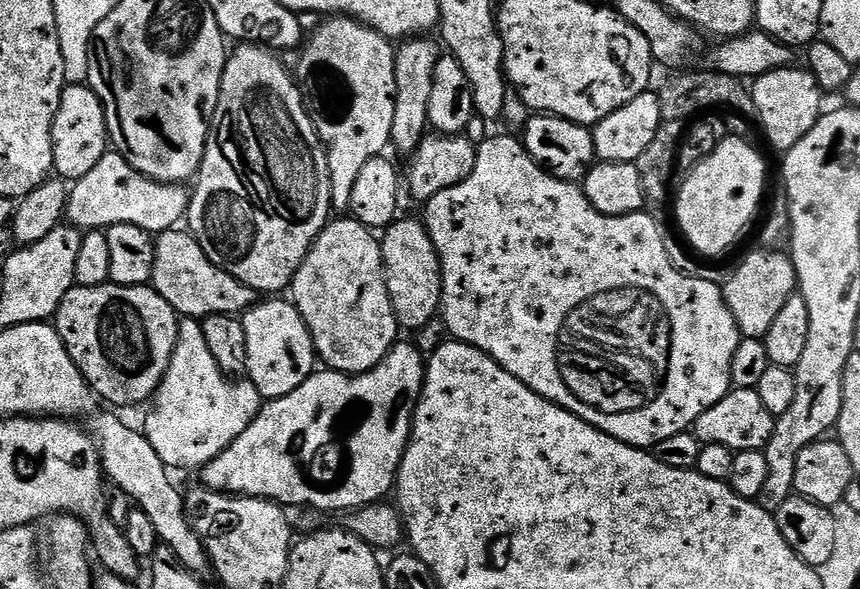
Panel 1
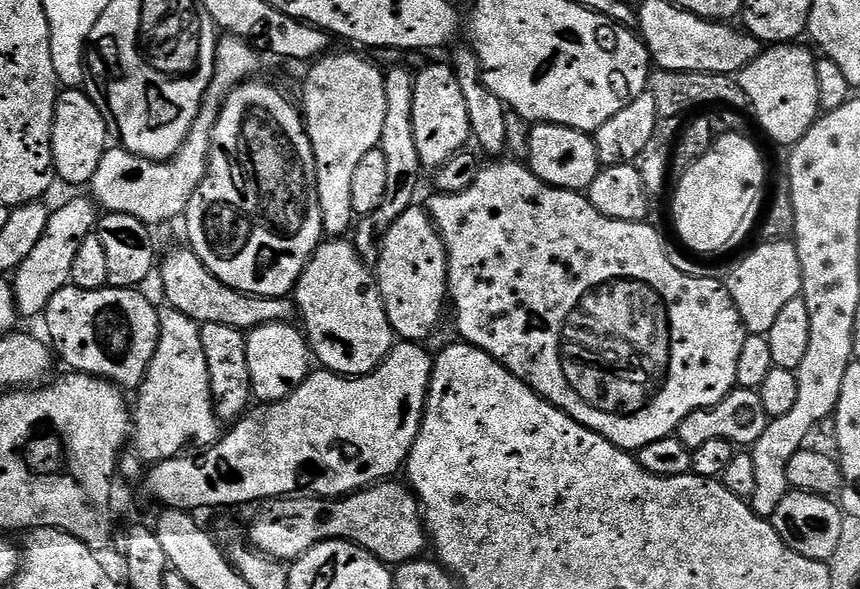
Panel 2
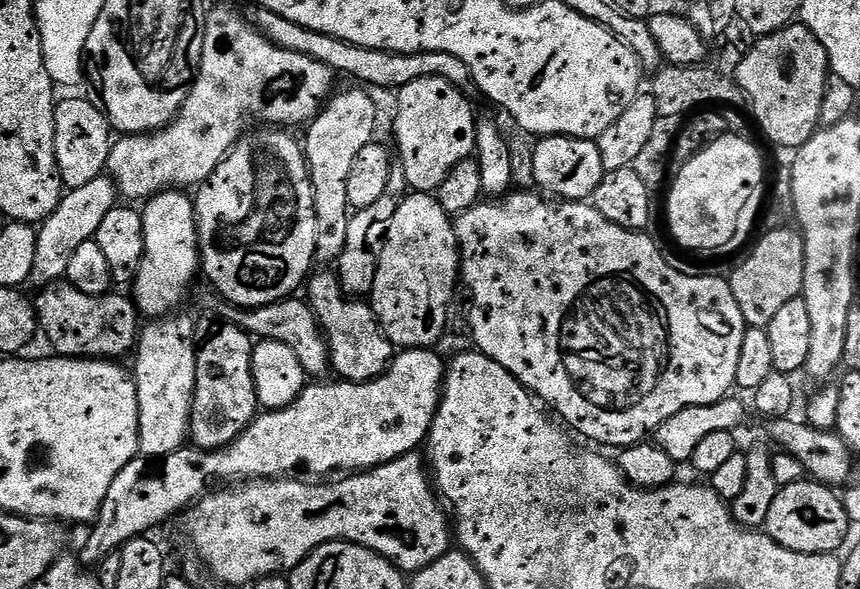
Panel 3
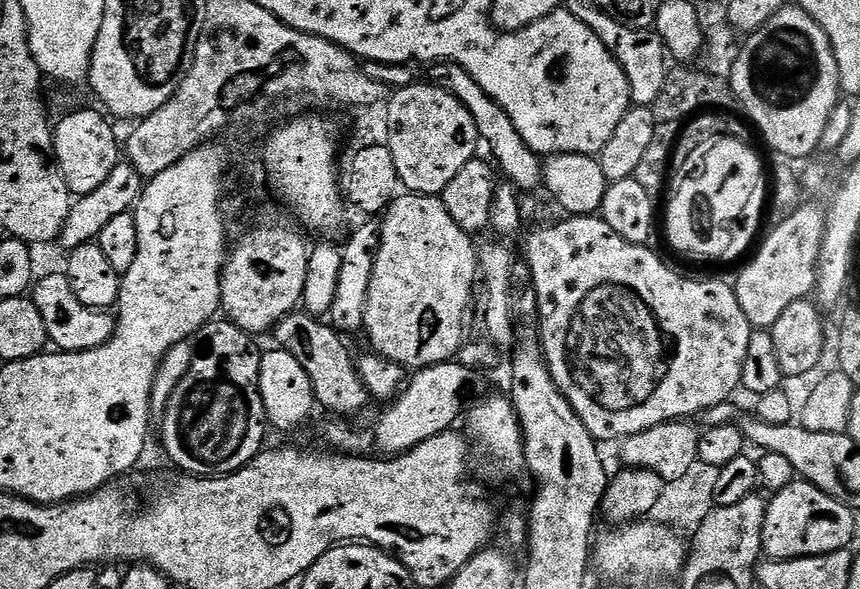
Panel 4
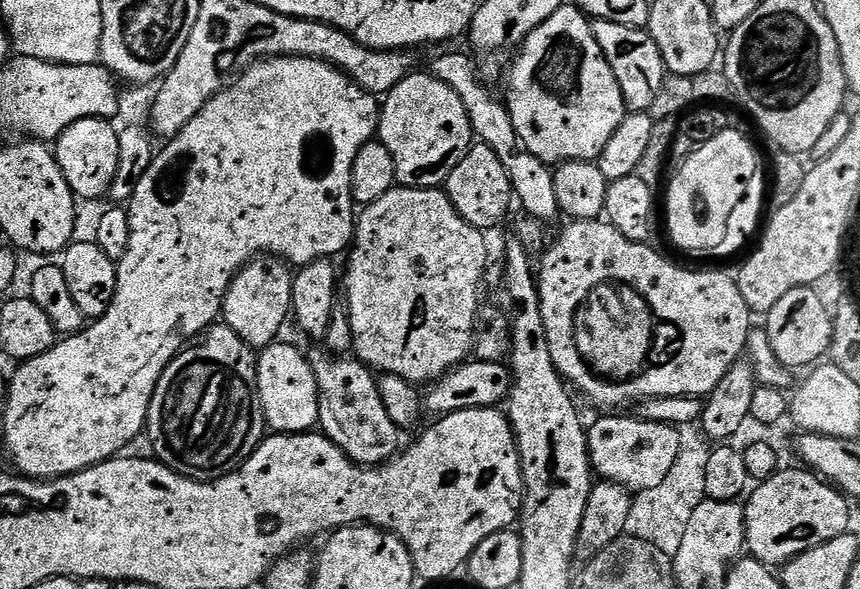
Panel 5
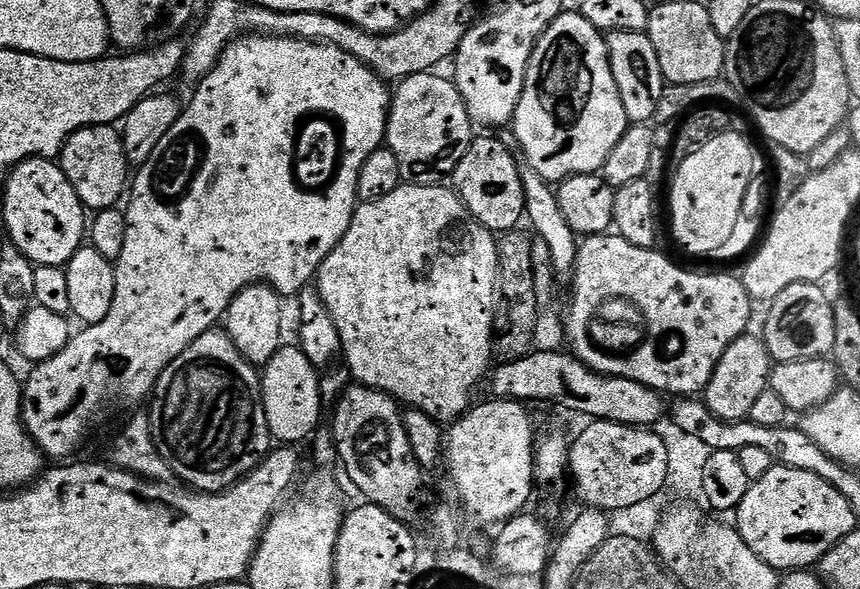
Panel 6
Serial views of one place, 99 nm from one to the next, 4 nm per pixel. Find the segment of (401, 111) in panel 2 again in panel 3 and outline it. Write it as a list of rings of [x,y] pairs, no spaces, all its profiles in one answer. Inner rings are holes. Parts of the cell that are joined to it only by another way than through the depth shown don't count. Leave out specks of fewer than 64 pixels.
[[[393,163],[390,182],[386,186],[386,194],[374,202],[374,206],[366,206],[366,210],[351,213],[350,230],[346,232],[346,250],[342,250],[338,261],[338,275],[344,291],[353,298],[364,298],[371,293],[374,278],[378,274],[378,262],[382,258],[384,243],[388,237],[388,227],[398,210],[398,206],[409,195],[410,189],[403,166]]]

